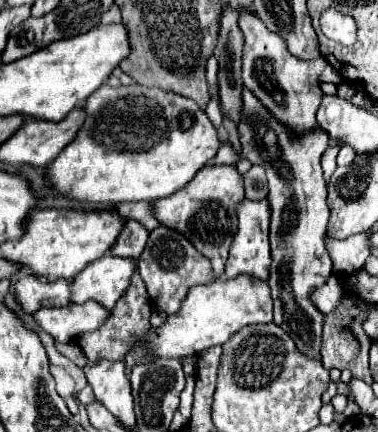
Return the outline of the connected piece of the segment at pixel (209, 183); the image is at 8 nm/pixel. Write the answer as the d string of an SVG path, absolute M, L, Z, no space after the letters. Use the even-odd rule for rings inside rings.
M216 165L200 169L200 173L196 173L196 177L192 177L184 189L180 189L180 193L154 201L152 211L162 225L178 229L184 237L188 237L188 241L192 241L192 245L212 261L214 273L220 277L224 273L230 243L238 229L236 205L240 201L244 201L242 175L234 165Z

